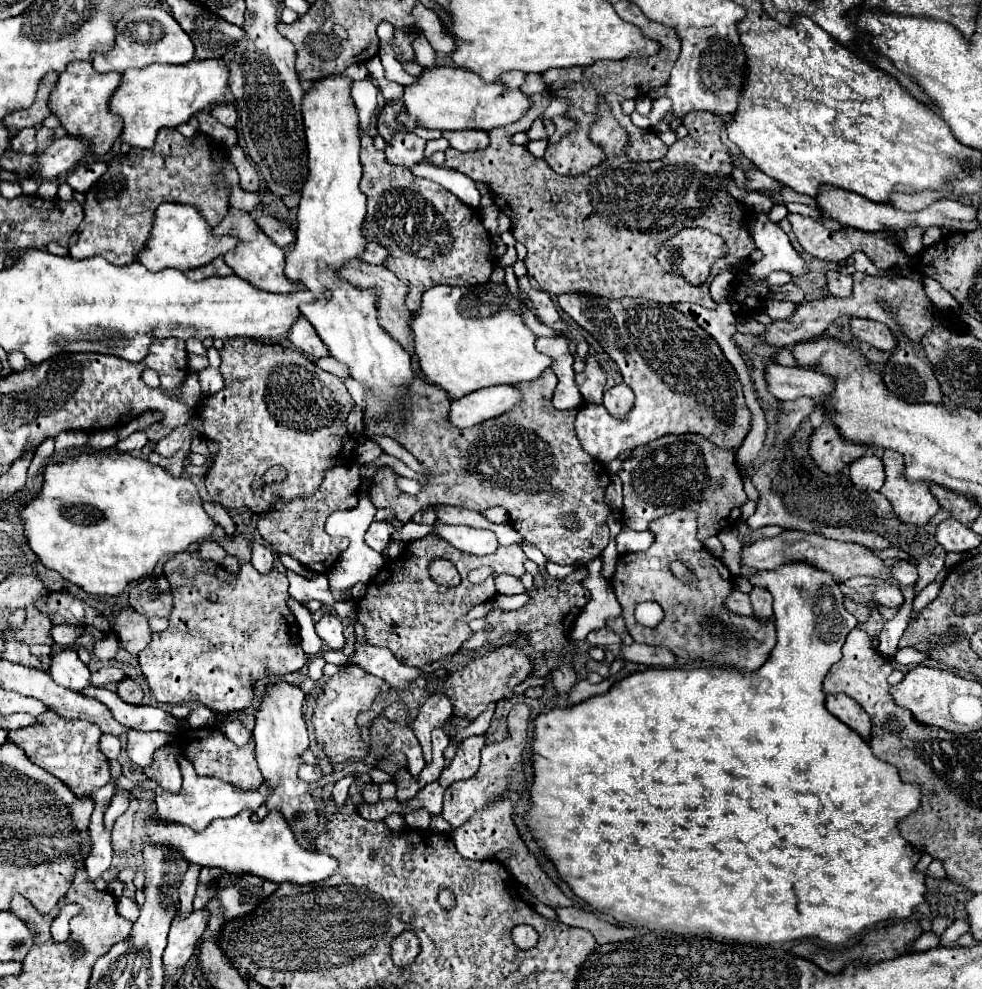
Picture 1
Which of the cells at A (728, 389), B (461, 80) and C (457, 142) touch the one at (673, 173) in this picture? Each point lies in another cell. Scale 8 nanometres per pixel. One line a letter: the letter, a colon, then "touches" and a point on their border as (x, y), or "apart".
A: touches (606, 296)
B: touches (519, 120)
C: touches (473, 150)

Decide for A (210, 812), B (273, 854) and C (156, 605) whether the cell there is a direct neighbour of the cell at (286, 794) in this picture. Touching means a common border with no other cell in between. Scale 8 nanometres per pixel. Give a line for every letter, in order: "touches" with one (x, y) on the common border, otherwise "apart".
A: touches (262, 795)
B: touches (285, 821)
C: apart

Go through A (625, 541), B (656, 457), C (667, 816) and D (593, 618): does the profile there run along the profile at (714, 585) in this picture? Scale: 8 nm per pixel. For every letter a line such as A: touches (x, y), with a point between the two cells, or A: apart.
A: touches (645, 548)
B: touches (678, 509)
C: touches (749, 671)
D: touches (616, 597)

